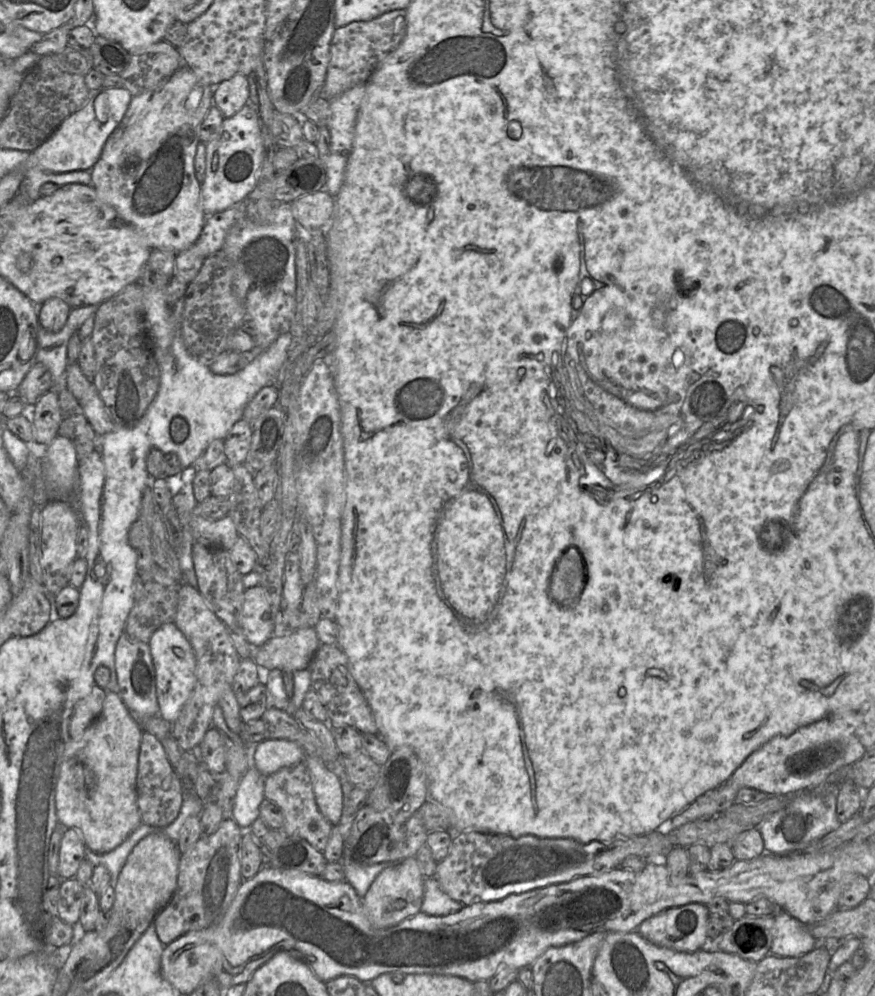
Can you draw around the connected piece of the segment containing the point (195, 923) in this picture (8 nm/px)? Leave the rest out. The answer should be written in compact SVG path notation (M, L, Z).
M225 818L217 831L203 836L180 855L177 888L169 903L156 915L154 925L159 940L165 946L190 931L203 930L218 924L229 908L243 881L240 872L239 848L243 830L232 818Z

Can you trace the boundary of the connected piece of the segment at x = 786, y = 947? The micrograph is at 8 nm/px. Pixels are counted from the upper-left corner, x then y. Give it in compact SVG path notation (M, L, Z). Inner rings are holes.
M775 912L774 940L770 954L782 958L796 958L810 953L816 947L816 939L809 926L787 912Z

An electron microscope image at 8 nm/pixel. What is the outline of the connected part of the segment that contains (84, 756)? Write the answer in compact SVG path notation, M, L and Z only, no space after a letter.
M106 691L100 716L78 741L67 743L56 786L56 814L63 828L73 828L82 837L85 846L93 852L104 854L122 844L142 823L136 794L138 758L142 727L132 716L119 694Z

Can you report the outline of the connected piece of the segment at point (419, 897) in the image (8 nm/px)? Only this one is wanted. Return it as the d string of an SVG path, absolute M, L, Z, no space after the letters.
M415 856L402 859L383 869L362 899L365 913L372 925L379 929L390 928L419 913L423 900L424 879Z

